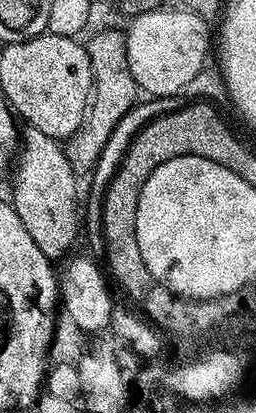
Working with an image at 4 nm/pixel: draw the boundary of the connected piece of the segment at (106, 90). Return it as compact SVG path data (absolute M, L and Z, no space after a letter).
M108 30L106 34L89 39L86 44L88 57L92 63L92 98L88 115L82 127L66 142L68 161L77 174L91 173L99 160L96 152L102 154L111 132L118 122L138 102L138 85L132 68L127 65L127 42L125 33Z

